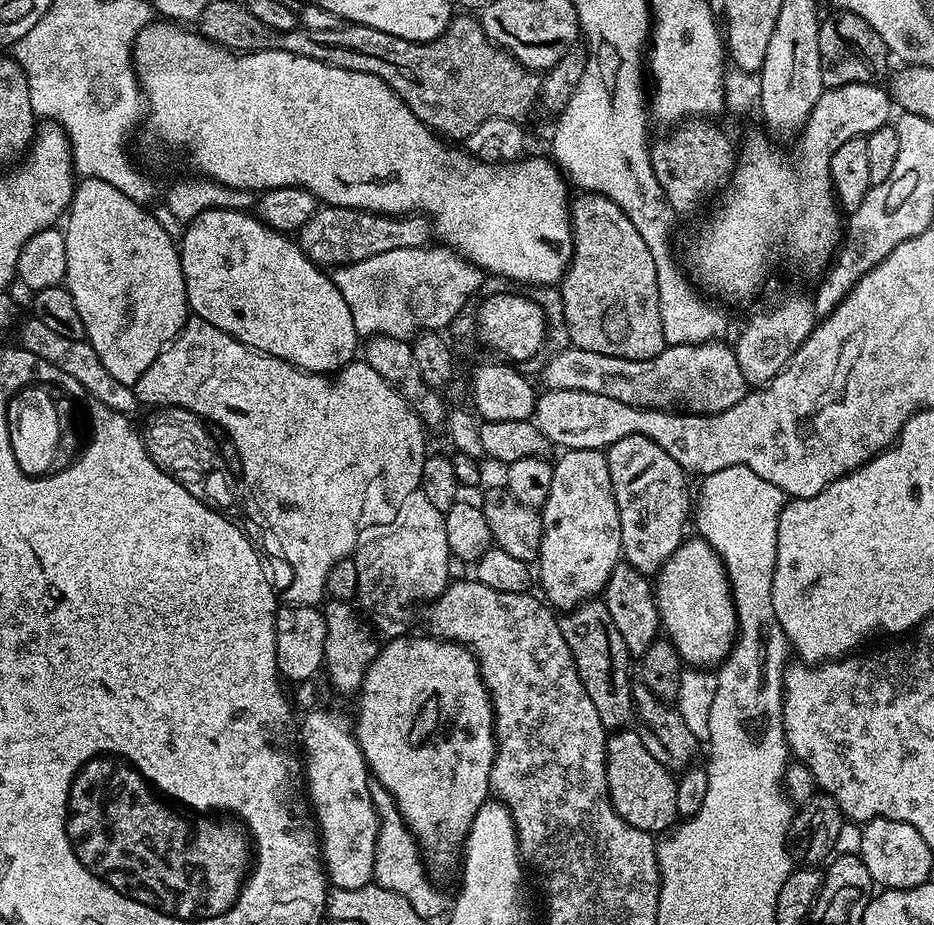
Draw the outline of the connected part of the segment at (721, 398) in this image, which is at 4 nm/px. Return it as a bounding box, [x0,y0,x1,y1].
[544,340,750,414]

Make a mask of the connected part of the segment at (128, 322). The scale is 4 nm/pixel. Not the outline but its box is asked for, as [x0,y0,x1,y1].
[62,178,190,386]

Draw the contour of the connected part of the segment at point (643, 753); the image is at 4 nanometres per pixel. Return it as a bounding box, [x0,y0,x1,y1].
[606,730,677,834]

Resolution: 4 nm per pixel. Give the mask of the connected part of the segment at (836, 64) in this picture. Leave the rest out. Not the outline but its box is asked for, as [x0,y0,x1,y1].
[818,10,890,89]

